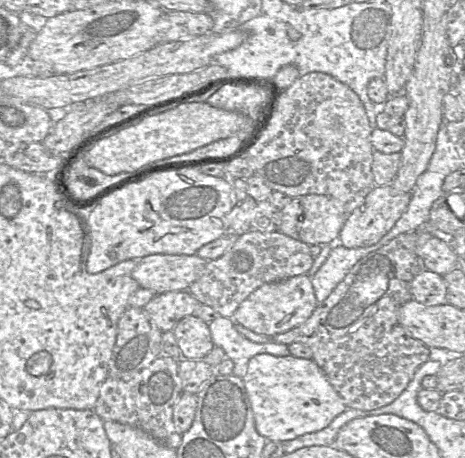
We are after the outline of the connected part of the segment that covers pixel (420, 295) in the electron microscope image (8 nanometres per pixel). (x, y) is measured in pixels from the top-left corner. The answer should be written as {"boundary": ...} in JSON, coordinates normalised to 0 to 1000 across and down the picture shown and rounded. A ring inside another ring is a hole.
{"boundary":[[[910,587],[882,620],[888,655],[914,668],[957,666],[959,622],[948,600]]]}

